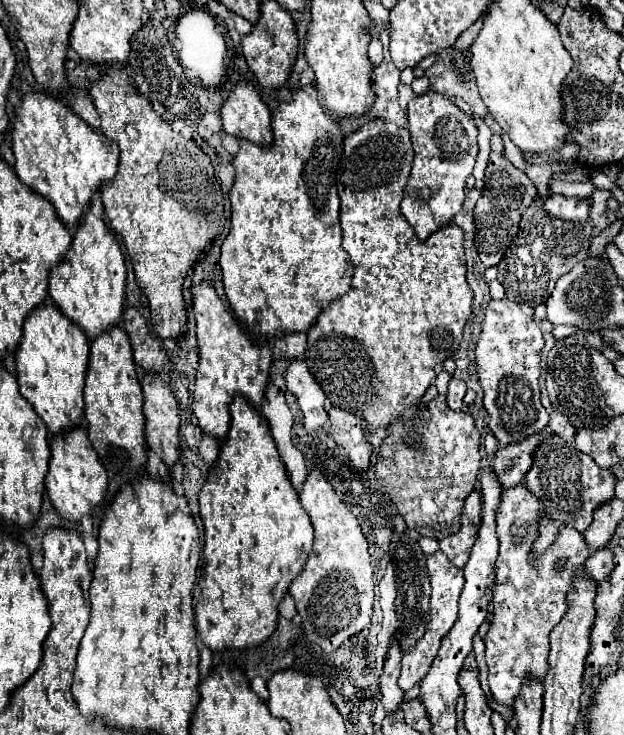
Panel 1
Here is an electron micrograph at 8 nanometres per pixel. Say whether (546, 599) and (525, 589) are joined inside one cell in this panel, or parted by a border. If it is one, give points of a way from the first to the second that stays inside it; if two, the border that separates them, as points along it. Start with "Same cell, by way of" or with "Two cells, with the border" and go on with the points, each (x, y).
Same cell, by way of (536, 593)

